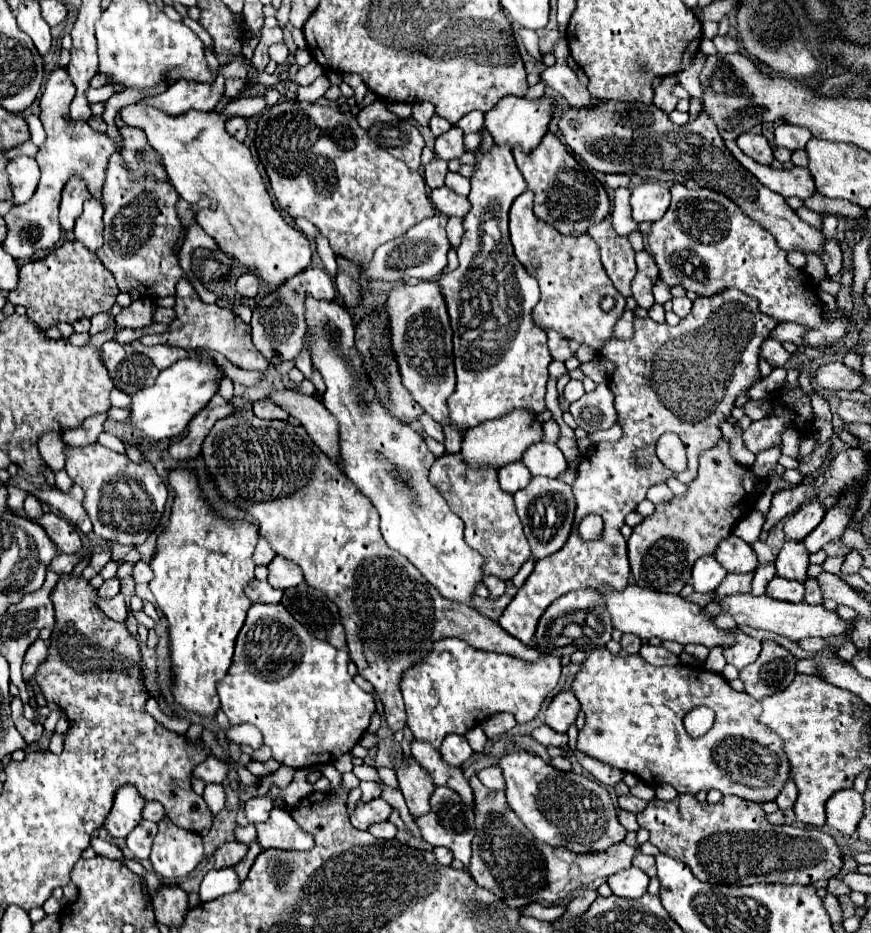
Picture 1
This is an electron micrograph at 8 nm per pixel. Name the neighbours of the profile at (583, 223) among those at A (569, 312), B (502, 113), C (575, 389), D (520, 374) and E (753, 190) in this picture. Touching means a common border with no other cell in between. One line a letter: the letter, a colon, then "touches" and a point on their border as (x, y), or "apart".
A: touches (546, 222)
B: touches (531, 149)
C: apart
D: touches (518, 168)
E: touches (577, 156)

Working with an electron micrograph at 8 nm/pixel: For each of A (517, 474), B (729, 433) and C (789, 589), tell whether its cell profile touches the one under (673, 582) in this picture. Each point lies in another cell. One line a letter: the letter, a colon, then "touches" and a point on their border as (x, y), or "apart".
A: apart
B: touches (731, 455)
C: apart

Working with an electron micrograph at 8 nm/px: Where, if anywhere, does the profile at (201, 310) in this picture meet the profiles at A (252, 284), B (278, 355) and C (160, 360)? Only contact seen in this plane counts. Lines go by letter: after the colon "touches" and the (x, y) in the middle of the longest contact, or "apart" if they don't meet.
A: apart
B: touches (256, 348)
C: touches (163, 344)

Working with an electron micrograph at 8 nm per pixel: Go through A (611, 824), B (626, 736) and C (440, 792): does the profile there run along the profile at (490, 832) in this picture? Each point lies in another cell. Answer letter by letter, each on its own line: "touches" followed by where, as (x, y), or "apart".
A: touches (545, 841)
B: apart
C: touches (472, 837)

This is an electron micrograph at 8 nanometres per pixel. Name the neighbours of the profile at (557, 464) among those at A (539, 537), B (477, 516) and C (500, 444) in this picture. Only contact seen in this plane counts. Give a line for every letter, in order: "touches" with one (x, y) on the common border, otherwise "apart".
A: touches (545, 476)
B: apart
C: touches (529, 447)

